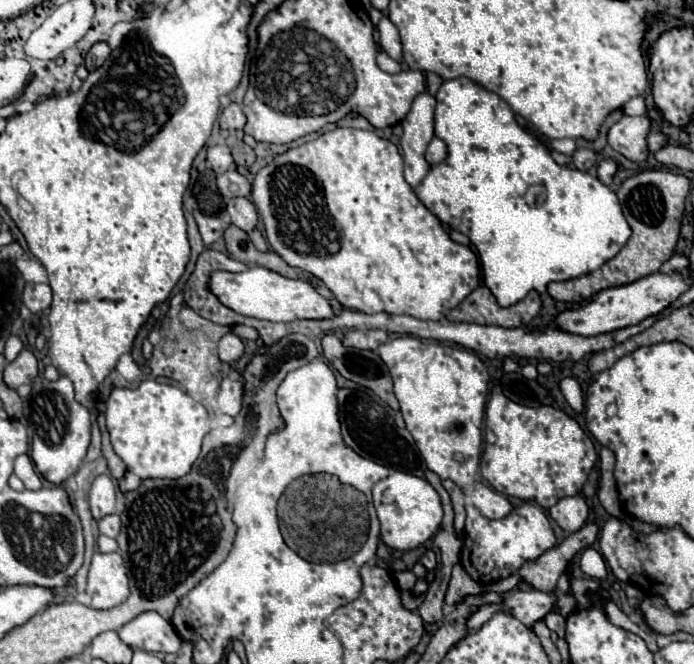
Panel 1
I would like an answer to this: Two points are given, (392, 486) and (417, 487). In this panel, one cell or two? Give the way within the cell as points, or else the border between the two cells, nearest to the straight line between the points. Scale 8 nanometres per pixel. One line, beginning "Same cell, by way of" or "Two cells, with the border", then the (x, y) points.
Same cell, by way of (404, 485)

